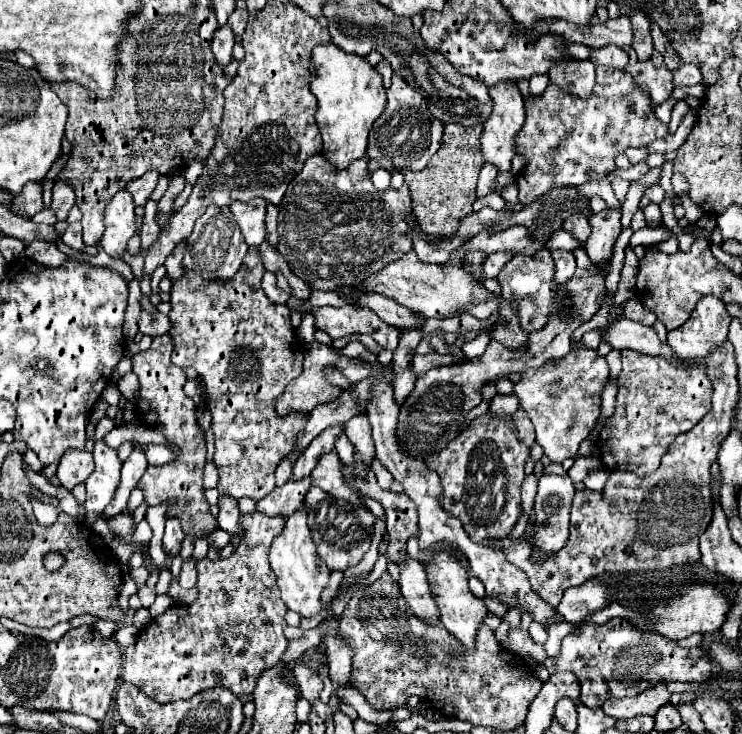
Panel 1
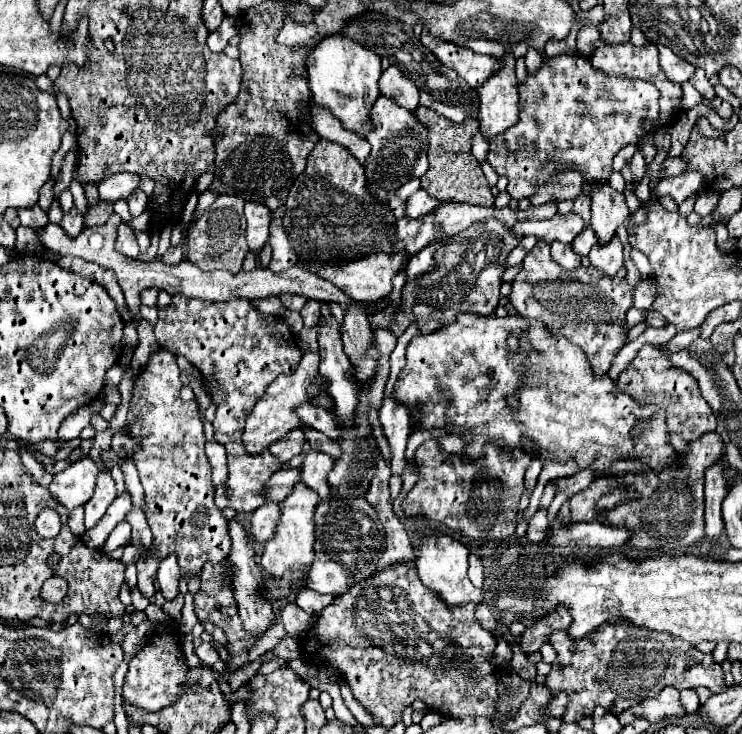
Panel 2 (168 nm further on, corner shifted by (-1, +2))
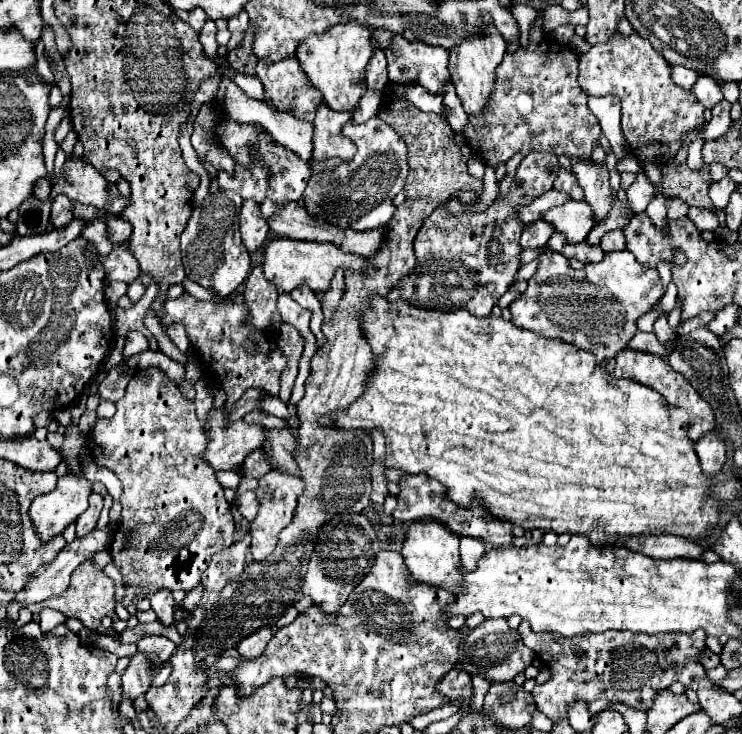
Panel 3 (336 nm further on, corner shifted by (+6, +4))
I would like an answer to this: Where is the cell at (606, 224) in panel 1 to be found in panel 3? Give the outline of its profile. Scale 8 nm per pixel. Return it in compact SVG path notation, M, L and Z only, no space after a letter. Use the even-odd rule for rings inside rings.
M572 160L572 172L578 178L578 184L582 186L584 194L586 194L586 202L592 208L594 214L594 222L602 222L608 212L612 210L614 204L614 196L612 196L612 188L610 188L610 176L608 176L608 168L606 166L596 166L592 162L580 162L580 160Z

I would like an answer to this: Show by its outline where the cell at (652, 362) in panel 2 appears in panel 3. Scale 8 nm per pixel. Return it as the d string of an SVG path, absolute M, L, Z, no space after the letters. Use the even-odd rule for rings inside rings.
M624 348L616 354L616 368L614 368L614 376L622 376L622 378L630 378L630 380L636 380L656 392L660 392L672 406L678 406L678 408L684 408L690 416L688 420L688 438L690 440L698 440L702 438L704 434L712 432L714 430L714 418L712 418L712 408L708 406L708 402L704 402L696 390L692 390L690 382L676 370L672 370L672 366L668 364L666 358L660 358L660 356L654 356L654 354L648 354L648 352L640 352L640 350L630 350L630 348Z

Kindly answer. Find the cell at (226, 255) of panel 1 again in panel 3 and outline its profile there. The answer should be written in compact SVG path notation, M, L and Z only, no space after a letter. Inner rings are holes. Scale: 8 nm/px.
M218 190L216 194L208 194L200 206L194 208L188 226L180 238L182 264L186 276L204 288L216 290L220 296L228 296L238 290L244 278L250 272L250 254L244 250L240 242L240 226L238 214L242 206L242 196L234 190Z

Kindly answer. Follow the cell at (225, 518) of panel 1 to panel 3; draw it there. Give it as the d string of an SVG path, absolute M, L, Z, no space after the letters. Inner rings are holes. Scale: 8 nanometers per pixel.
M262 626L262 628L254 630L252 634L248 634L246 638L242 638L238 642L236 650L240 652L240 656L252 660L252 658L256 658L256 656L260 656L264 652L264 646L268 644L270 638L272 638L272 628L270 626Z

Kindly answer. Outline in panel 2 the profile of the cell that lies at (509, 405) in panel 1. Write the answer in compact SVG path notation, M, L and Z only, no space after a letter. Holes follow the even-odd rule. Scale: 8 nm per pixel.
M451 434L448 437L439 439L441 449L447 453L461 453L465 447L465 441L462 434Z

